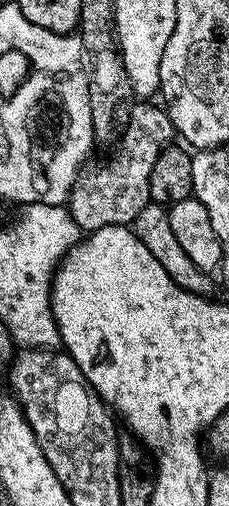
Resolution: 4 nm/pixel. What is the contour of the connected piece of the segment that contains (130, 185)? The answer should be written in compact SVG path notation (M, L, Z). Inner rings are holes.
M155 102L132 103L121 143L114 149L115 157L92 172L84 171L71 187L69 211L84 233L90 234L105 226L134 225L137 216L152 203L149 178L153 174L153 162L157 162L161 150L176 139L177 133L166 107L151 103Z

